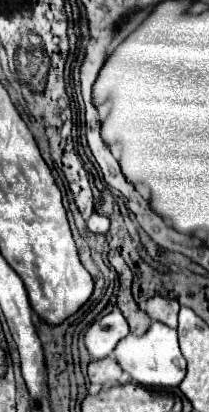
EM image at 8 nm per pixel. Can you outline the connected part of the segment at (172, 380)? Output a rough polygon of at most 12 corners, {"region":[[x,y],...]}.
{"region":[[158,321],[126,335],[112,357],[136,383],[178,387],[176,329]]}

